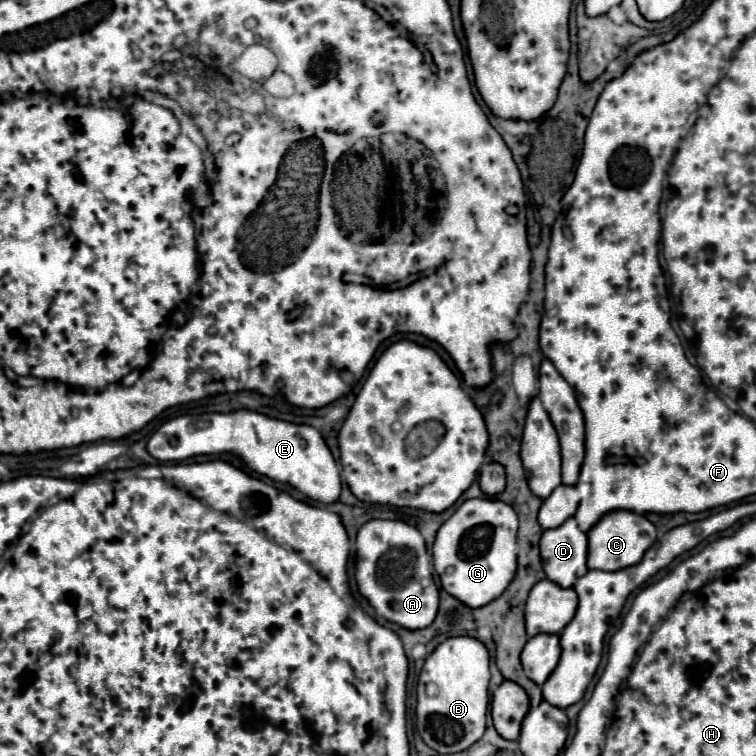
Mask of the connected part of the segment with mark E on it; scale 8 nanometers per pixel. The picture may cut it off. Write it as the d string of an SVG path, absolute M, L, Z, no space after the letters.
M249 409L231 413L181 415L169 419L151 435L147 451L159 461L183 461L185 457L193 455L235 453L253 471L267 475L273 481L291 483L295 489L319 503L333 503L341 493L339 469L325 439L315 427L281 421Z

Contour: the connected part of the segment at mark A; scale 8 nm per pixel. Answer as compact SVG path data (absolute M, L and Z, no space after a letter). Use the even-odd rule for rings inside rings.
M371 519L357 533L357 585L373 609L405 629L423 629L439 609L439 589L433 583L431 555L417 527L405 521ZM425 581L429 585L425 585Z

